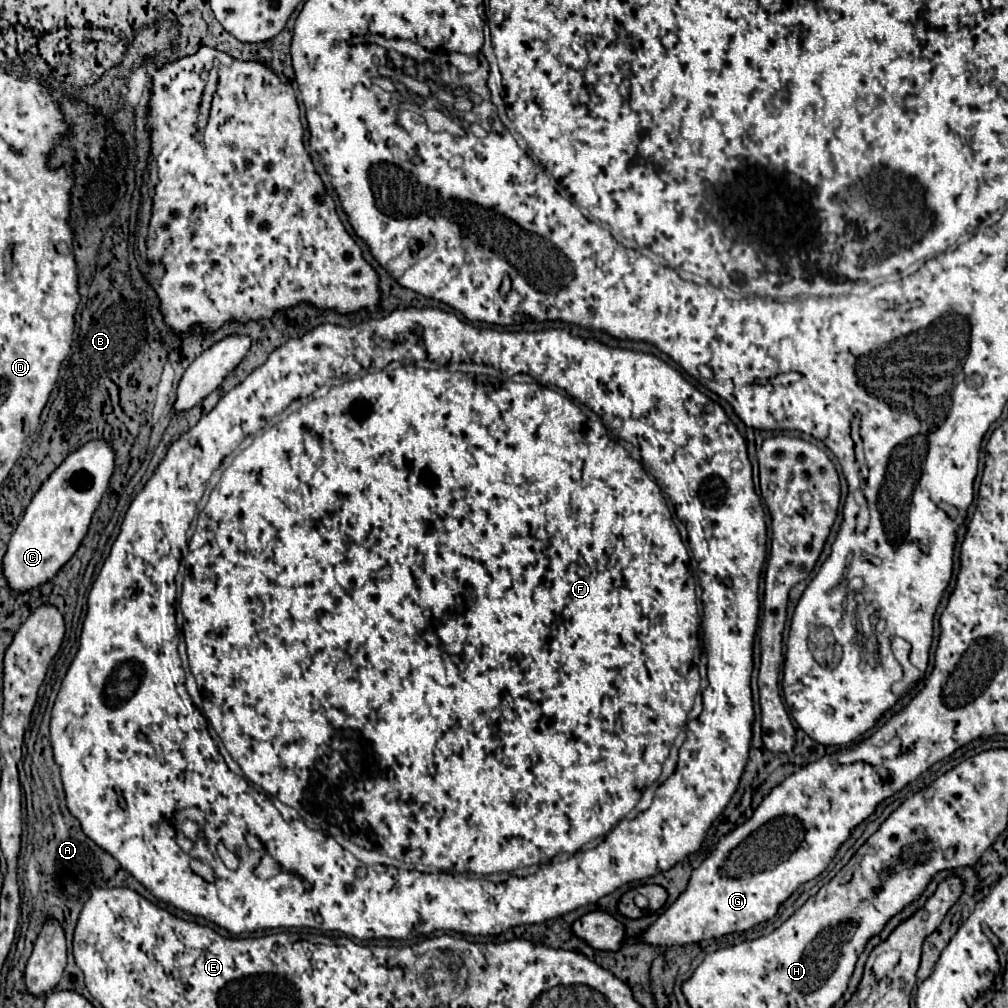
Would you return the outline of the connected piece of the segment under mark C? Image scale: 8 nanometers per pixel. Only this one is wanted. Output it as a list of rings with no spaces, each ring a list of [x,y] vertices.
[[[88,442],[56,468],[42,484],[18,522],[4,554],[4,576],[14,592],[32,592],[52,580],[74,556],[84,540],[92,514],[98,508],[114,468],[114,452],[108,442]]]

